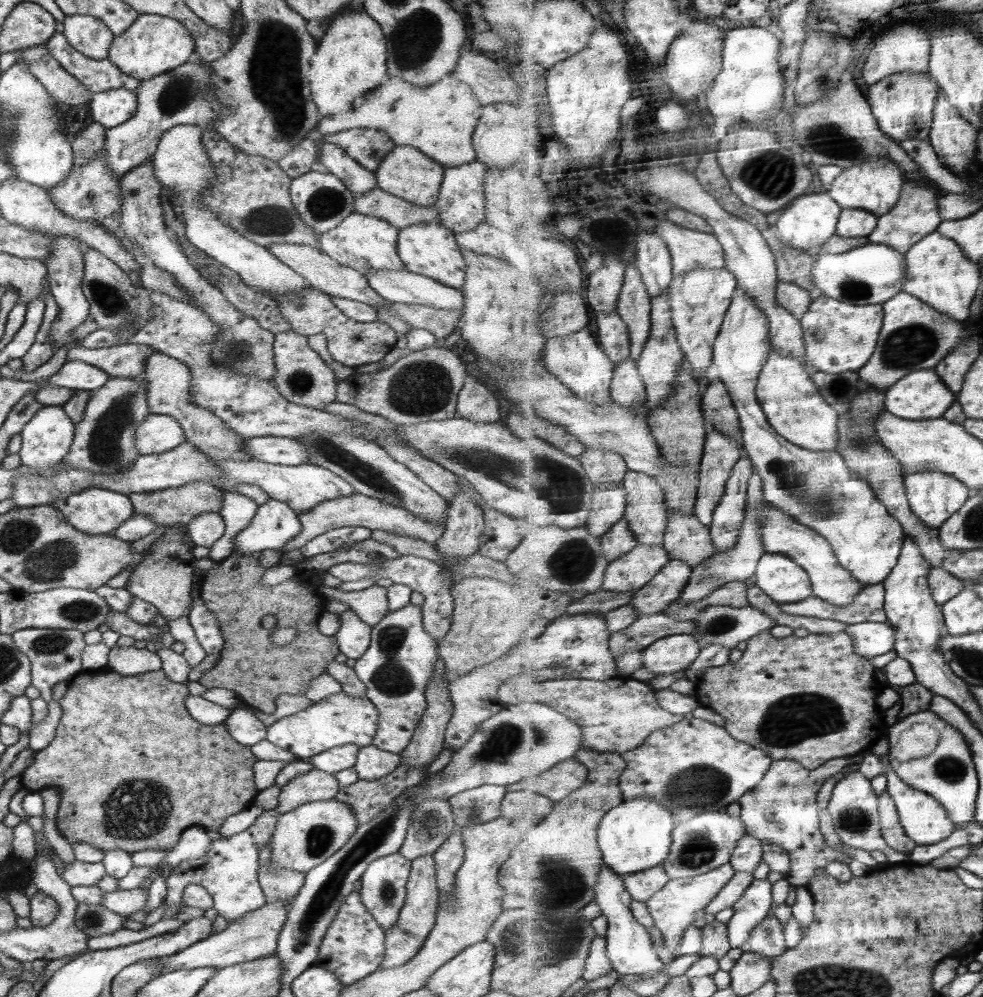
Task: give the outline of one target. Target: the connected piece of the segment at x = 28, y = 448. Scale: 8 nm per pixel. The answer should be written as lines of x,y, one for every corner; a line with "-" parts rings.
48,406
40,408
34,416
22,426
21,449
19,452
21,463
32,470
48,470
60,466
60,462
70,450
75,424
68,418
61,406

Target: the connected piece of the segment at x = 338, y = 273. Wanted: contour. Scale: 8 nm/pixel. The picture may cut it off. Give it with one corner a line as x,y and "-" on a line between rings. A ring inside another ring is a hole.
269,244
265,246
266,250
269,250
280,262
289,266
294,272
297,272
305,278
306,283
310,287
322,290
322,292
328,293
331,296
338,296
338,298
348,298
348,300
358,300
358,302
364,302
364,304
370,304
377,310
378,319
382,320
386,324
392,327
392,330
396,332
398,338
406,336
411,326
402,318
398,318
393,314
393,310
389,308
389,301
382,298
374,289
370,288
369,282
366,277
354,268
340,264
336,262
330,255
322,252
319,248
303,244

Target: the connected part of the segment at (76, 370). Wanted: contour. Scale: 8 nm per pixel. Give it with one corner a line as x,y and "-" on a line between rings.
81,361
66,362
56,374
52,374
43,386
60,386
78,390
98,390
105,386
110,380
106,372
96,366

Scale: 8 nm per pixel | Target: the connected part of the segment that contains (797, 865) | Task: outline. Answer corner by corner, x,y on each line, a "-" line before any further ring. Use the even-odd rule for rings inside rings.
862,751
859,756
850,755
828,761
816,770
806,768
801,762
784,759
776,760
769,773
752,793
742,797
740,804
743,808
741,820
747,827
747,833
753,834
762,841
766,840
781,845
792,855
793,867
786,879
796,887
809,886
817,878
818,869
826,868
828,864
839,861
851,863
850,847
846,844
834,850
826,844
826,838
820,828
819,793
826,781
841,773
847,766
858,761
864,762
868,752

